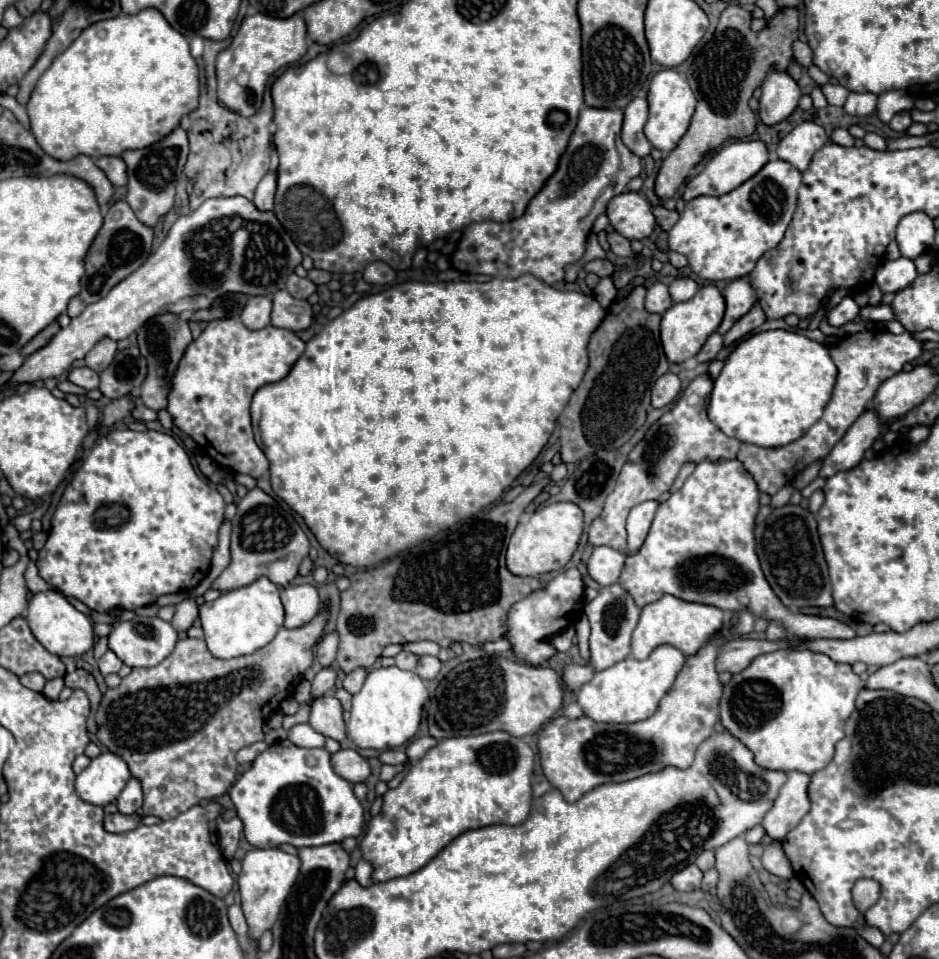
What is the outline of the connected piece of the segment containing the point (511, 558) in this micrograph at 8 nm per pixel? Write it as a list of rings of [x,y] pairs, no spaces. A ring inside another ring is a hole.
[[[573,502],[549,504],[517,524],[505,554],[507,570],[513,576],[539,576],[545,572],[561,570],[571,560],[581,534],[583,534],[583,512],[579,510],[579,506],[575,506]]]

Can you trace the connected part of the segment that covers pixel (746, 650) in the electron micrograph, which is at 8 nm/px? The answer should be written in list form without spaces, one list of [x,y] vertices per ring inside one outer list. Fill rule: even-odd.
[[[731,638],[727,646],[719,652],[717,670],[719,672],[731,672],[737,674],[739,670],[745,670],[757,656],[775,652],[777,648],[787,646],[785,642],[769,642],[769,640],[753,640],[753,638]]]

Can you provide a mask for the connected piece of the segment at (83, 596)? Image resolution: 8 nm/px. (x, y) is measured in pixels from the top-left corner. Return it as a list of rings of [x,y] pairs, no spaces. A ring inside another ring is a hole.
[[[111,430],[109,434],[101,436],[95,442],[95,446],[91,448],[91,452],[85,456],[81,468],[73,476],[71,484],[65,488],[65,492],[61,496],[61,502],[59,502],[59,508],[55,510],[55,514],[51,518],[49,538],[47,538],[45,546],[39,550],[37,570],[39,570],[39,576],[51,588],[55,588],[57,592],[61,592],[63,596],[81,600],[93,612],[107,614],[109,610],[137,610],[137,608],[143,608],[147,604],[153,604],[159,596],[191,590],[191,588],[195,588],[207,576],[209,566],[211,566],[213,550],[217,548],[217,532],[219,532],[219,526],[223,524],[223,518],[225,518],[225,502],[223,502],[221,494],[215,488],[209,488],[197,476],[197,472],[193,470],[193,466],[189,462],[189,456],[185,454],[185,450],[169,434],[155,432],[155,430],[145,430],[145,432]]]

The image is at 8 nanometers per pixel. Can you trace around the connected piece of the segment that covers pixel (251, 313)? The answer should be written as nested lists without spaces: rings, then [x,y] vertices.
[[[253,296],[247,302],[247,306],[243,308],[241,320],[251,330],[265,328],[271,322],[271,308],[273,308],[271,298],[267,298],[267,296]]]

